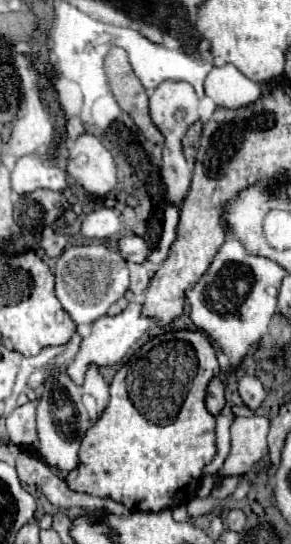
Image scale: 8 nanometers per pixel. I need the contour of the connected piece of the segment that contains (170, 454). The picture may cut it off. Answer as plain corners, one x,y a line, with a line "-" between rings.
177,330
151,338
115,372
111,400
103,416
87,430
79,450
79,466
65,476
67,486
73,492
121,502
133,512
161,512
193,500
203,478
203,468
217,454
215,418
205,408
207,384
217,374
215,348
203,332

